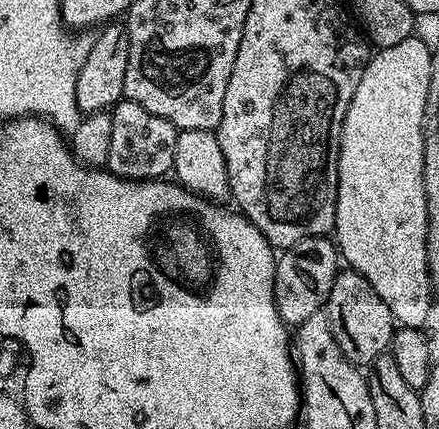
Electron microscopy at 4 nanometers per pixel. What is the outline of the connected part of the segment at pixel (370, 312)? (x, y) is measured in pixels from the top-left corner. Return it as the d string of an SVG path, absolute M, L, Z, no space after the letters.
M338 272L332 282L332 290L328 294L324 311L332 326L334 341L352 363L369 366L377 356L383 355L389 349L396 327L394 315L388 310L388 306L384 306L384 298L380 298L380 294L372 290L372 286L359 272Z

